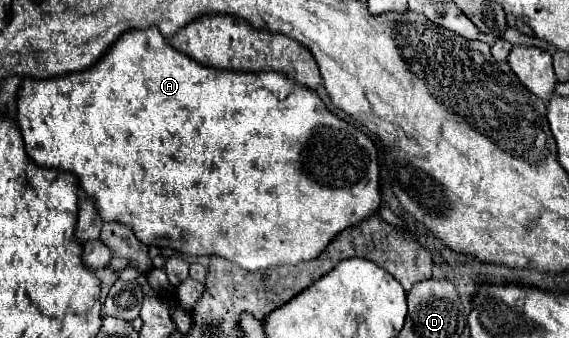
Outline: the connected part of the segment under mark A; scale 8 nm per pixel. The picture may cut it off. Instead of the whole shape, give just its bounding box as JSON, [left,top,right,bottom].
[16,28,380,270]

